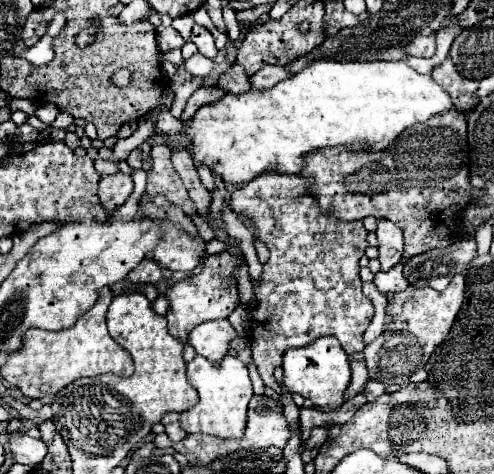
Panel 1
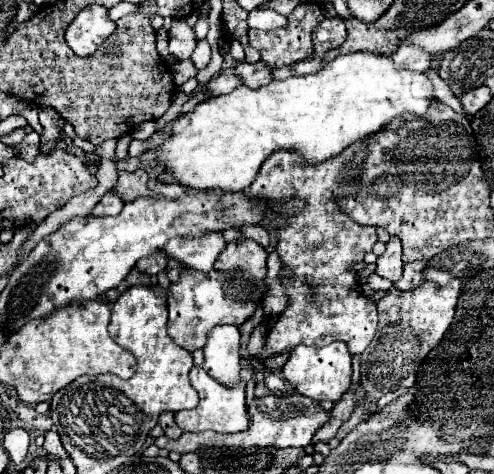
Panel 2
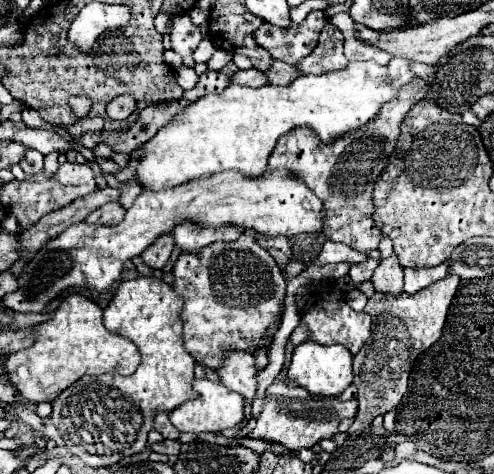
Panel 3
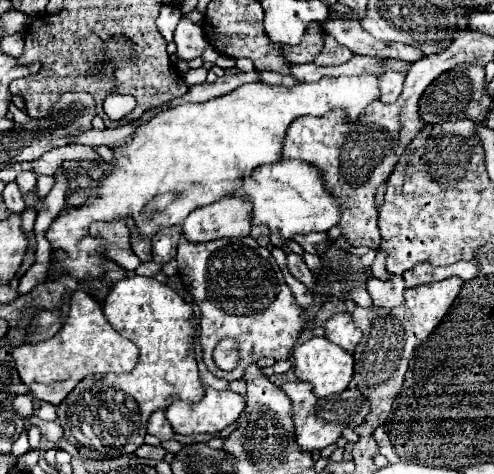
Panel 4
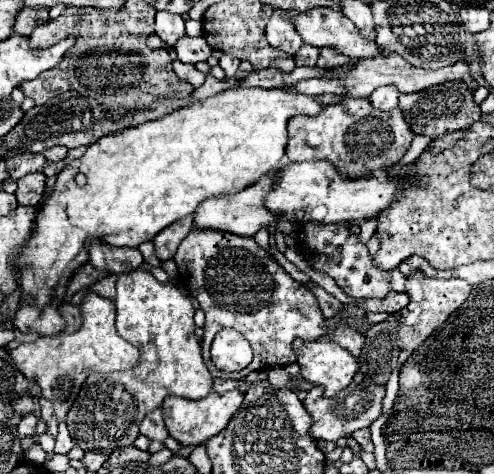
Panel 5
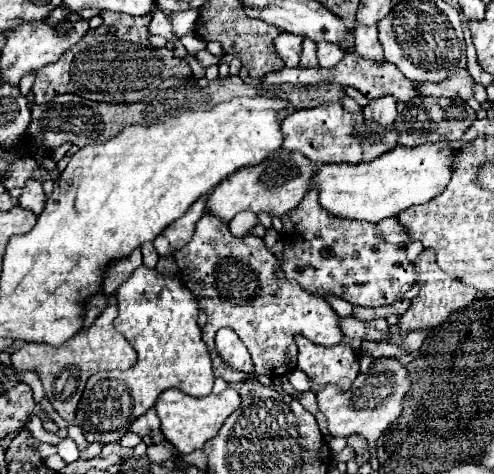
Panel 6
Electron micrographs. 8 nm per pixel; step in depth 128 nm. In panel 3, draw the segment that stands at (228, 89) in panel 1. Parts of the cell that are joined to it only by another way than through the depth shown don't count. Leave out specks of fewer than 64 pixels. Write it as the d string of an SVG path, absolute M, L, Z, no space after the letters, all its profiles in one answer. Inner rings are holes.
M274 60L274 62L270 64L270 68L264 72L264 76L266 76L266 80L268 80L270 84L284 86L284 84L292 82L296 76L300 76L300 72L296 72L296 68L290 66L290 64L284 64L284 62L280 62L280 60Z

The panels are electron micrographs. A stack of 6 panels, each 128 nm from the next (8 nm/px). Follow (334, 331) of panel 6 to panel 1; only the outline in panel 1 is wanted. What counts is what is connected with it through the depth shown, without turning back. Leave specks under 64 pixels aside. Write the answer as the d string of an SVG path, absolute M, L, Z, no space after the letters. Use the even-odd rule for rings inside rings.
M228 252L214 254L214 256L206 258L200 274L194 274L186 280L166 286L164 296L170 302L166 320L168 320L168 332L174 338L180 338L182 342L186 342L188 332L196 324L206 322L206 320L216 320L216 318L228 318L232 314L232 310L236 308L236 302L238 302L238 290L236 290L236 280L232 278L232 268L236 268L238 264L240 264L238 256L232 256Z

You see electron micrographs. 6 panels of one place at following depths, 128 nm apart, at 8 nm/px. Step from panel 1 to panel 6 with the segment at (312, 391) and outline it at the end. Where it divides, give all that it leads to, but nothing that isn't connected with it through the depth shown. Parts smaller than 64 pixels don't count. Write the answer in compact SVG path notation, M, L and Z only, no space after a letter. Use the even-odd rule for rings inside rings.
M294 336L298 344L298 368L318 384L336 384L348 390L358 376L358 356L350 346L318 346L304 336Z

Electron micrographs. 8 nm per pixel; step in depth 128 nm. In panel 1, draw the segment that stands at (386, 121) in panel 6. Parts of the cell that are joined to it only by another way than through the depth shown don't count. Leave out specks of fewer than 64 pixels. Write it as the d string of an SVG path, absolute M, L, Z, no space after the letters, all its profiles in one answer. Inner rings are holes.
M428 34L428 36L416 36L416 40L412 40L412 44L406 48L408 56L422 56L422 58L430 58L436 52L436 34Z

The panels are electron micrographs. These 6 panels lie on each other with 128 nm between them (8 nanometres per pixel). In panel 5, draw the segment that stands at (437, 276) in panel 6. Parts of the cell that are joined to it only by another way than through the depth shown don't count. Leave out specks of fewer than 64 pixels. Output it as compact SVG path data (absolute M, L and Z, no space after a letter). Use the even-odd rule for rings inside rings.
M422 272L412 274L406 280L406 294L410 296L410 304L406 308L402 308L396 314L390 314L388 320L380 322L380 324L358 324L358 330L364 334L364 346L362 352L358 356L358 370L364 374L364 380L372 380L380 386L384 386L392 374L392 370L404 366L404 362L408 360L408 356L412 356L412 352L440 326L444 324L444 320L462 306L462 302L468 298L472 286L466 280L436 280L436 278L428 278Z

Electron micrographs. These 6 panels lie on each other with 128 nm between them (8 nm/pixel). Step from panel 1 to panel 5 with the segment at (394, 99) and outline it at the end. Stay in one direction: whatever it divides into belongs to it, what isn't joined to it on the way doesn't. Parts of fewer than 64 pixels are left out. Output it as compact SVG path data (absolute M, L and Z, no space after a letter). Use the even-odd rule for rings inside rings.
M234 86L234 88L228 88L212 98L206 98L206 100L200 100L200 102L194 102L192 106L186 106L186 108L180 108L172 114L166 114L162 116L160 120L150 120L150 122L144 122L140 126L134 126L134 128L128 128L126 132L116 132L116 134L108 134L100 140L96 140L92 146L88 146L88 150L84 152L84 156L80 160L74 160L72 164L68 164L60 174L58 174L58 180L56 180L56 186L52 190L52 196L44 202L42 210L38 212L38 218L36 218L36 232L32 234L32 238L26 242L26 248L24 252L20 254L20 260L14 260L16 266L18 266L18 274L16 274L16 280L22 284L22 292L24 294L30 294L34 298L34 304L22 304L18 310L16 310L16 316L12 320L12 324L22 330L22 332L38 332L40 336L54 336L58 334L66 324L62 320L62 316L58 314L58 302L64 298L66 294L66 284L68 284L68 278L74 274L76 268L80 268L86 260L88 260L88 244L94 240L94 238L102 238L104 242L112 244L112 246L138 246L146 240L152 240L162 228L174 224L176 220L182 220L184 216L190 216L196 212L198 204L206 198L216 198L216 196L232 196L244 188L248 188L250 184L258 182L262 176L266 176L270 170L274 170L282 156L284 156L284 148L286 148L286 124L292 116L296 114L320 114L324 108L324 104L320 102L320 96L310 96L310 94L296 94L296 92L288 92L284 88L242 88L242 86ZM82 172L88 176L88 184L86 186L76 186L74 182L74 176Z

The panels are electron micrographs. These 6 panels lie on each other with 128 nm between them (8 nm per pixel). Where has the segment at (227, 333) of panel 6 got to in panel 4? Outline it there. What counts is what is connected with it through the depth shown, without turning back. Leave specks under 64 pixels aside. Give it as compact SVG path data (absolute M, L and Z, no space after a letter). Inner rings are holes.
M222 340L220 346L216 346L216 350L214 350L214 360L216 360L216 366L220 366L224 370L234 368L238 362L236 342L234 340Z

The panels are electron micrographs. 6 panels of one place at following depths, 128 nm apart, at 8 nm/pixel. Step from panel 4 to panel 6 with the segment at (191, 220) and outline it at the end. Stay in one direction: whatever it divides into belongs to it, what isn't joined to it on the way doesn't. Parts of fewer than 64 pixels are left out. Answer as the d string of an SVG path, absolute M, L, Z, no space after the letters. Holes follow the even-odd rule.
M278 150L272 154L264 164L256 168L242 168L228 176L220 186L216 186L206 200L206 212L224 220L226 224L238 214L238 212L266 212L270 216L282 218L290 210L298 206L298 202L304 198L306 190L310 188L310 178L312 170L316 170L316 164L312 166L310 160L306 160L298 152L288 152L288 150Z

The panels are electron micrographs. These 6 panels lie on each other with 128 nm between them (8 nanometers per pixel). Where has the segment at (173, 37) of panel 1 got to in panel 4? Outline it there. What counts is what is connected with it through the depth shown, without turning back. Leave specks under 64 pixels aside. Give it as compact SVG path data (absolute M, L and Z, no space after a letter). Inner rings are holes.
M182 16L176 32L174 32L174 42L178 46L176 56L182 60L192 60L196 56L200 56L204 52L204 48L208 46L208 40L204 36L204 30L200 24L194 24L190 18Z

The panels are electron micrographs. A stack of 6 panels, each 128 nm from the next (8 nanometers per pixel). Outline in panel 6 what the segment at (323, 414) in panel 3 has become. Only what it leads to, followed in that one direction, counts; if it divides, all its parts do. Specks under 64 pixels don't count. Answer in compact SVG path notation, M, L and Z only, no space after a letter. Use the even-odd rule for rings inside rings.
M382 358L376 364L372 364L372 368L366 374L360 374L352 388L342 392L338 386L324 386L318 394L318 410L326 416L328 420L328 430L332 438L340 438L340 436L352 436L352 434L360 434L364 436L370 444L374 444L382 432L400 416L402 412L402 398L408 390L408 372L404 368L404 364L400 364L394 358Z

